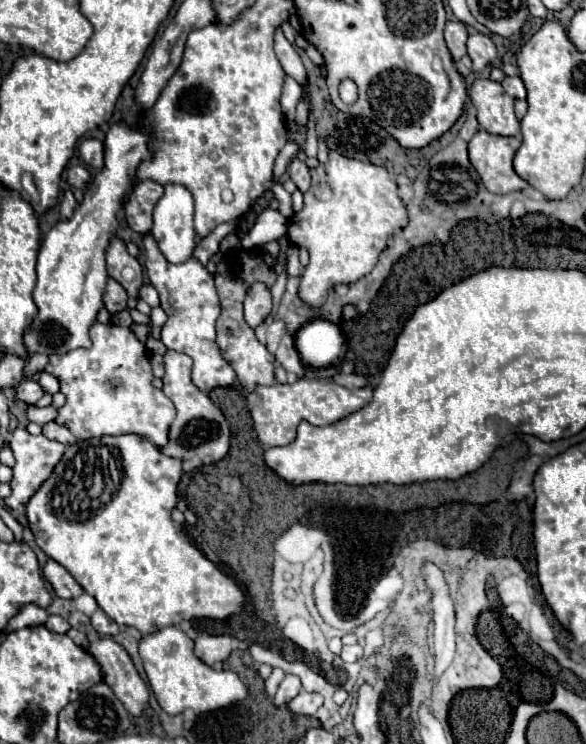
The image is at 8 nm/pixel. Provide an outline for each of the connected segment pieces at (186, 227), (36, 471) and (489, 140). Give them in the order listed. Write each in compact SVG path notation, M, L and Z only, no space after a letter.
M165 185L165 195L157 201L153 211L151 235L169 263L185 263L193 257L197 237L193 229L193 197L187 189L181 189L181 185Z
M17 427L13 431L13 437L11 437L11 449L13 449L13 455L17 459L15 467L13 467L13 479L11 479L11 495L7 499L3 499L5 507L15 511L23 505L27 505L27 501L35 495L35 491L49 479L49 475L53 473L55 465L59 463L59 459L63 457L65 453L65 445L59 443L59 441L51 441L43 435L29 435L25 431L25 427Z
M485 129L477 131L469 141L469 161L479 177L483 175L483 185L491 193L511 193L527 187L527 181L513 169L513 155L519 145L519 137L491 135Z

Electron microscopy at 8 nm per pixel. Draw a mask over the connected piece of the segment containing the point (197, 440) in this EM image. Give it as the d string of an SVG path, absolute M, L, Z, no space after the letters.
M177 351L165 353L165 377L163 377L163 393L175 403L177 417L169 431L169 445L161 449L165 455L189 461L193 457L201 459L203 463L217 463L223 459L229 451L229 425L223 417L223 413L213 405L207 393L201 393L191 383L191 357Z

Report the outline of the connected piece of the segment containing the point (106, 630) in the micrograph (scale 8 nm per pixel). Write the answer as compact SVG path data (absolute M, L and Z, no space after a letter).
M101 609L91 615L91 623L93 623L95 631L103 637L113 637L113 635L119 633L119 625L113 619L109 619Z

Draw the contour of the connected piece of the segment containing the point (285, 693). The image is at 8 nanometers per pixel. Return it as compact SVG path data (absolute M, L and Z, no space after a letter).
M287 675L287 677L281 681L281 685L279 685L279 689L277 689L275 697L273 697L273 703L275 703L277 707L285 707L299 691L301 691L301 681L299 681L299 677Z

